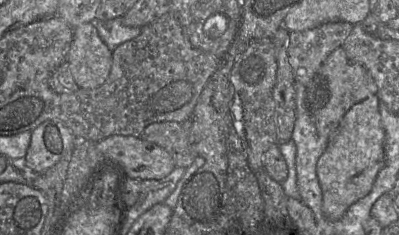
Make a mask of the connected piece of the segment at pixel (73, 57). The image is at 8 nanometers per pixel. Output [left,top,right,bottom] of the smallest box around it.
[67,23,112,89]

